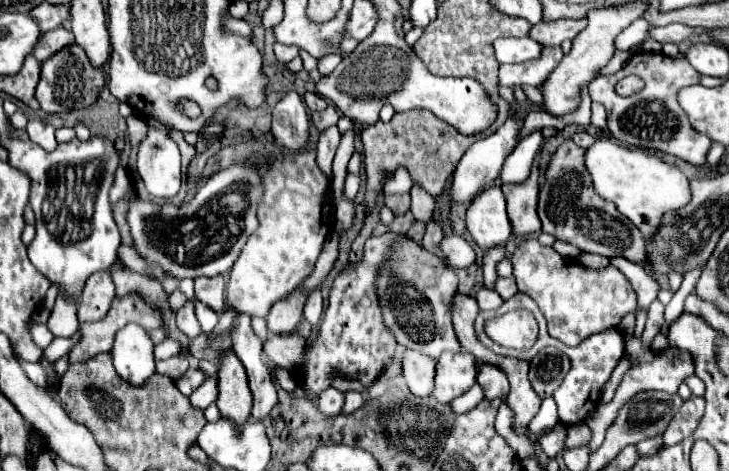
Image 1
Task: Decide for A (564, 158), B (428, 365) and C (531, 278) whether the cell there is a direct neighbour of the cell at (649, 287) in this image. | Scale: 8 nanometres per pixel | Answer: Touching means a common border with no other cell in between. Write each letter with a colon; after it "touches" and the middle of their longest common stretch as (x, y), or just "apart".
A: touches (628, 260)
B: apart
C: touches (628, 280)

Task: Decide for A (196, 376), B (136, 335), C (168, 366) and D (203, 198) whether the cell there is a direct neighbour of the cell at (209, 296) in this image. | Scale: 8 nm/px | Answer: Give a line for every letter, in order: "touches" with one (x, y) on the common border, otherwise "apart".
A: apart
B: apart
C: apart
D: touches (210, 276)

